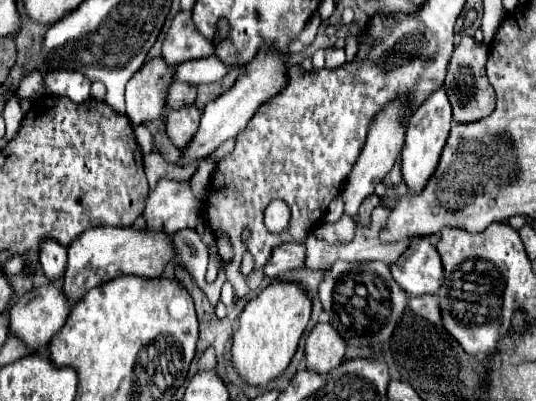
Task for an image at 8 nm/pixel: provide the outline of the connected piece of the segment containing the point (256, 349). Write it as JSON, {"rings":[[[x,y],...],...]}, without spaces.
{"rings":[[[274,281],[256,299],[250,299],[238,317],[238,329],[232,343],[232,361],[236,371],[250,385],[268,385],[280,377],[292,361],[300,337],[308,327],[312,313],[310,297],[300,281]]]}

